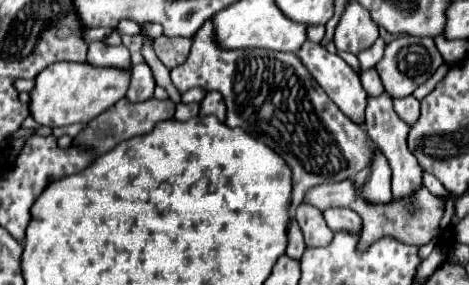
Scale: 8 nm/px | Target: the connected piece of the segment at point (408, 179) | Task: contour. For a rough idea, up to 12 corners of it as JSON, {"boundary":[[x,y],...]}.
{"boundary":[[389,94],[367,98],[365,128],[385,154],[393,198],[423,186],[409,126]]}

